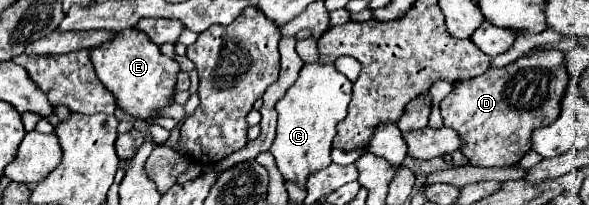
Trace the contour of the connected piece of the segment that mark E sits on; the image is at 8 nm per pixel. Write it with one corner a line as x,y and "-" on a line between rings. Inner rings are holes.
128,28
118,32
118,36
98,48
90,50
92,64
100,82
114,94
116,106
138,120
150,120
164,106
172,104
176,92
176,76
180,72
178,62
164,56
160,48
146,38
144,32

